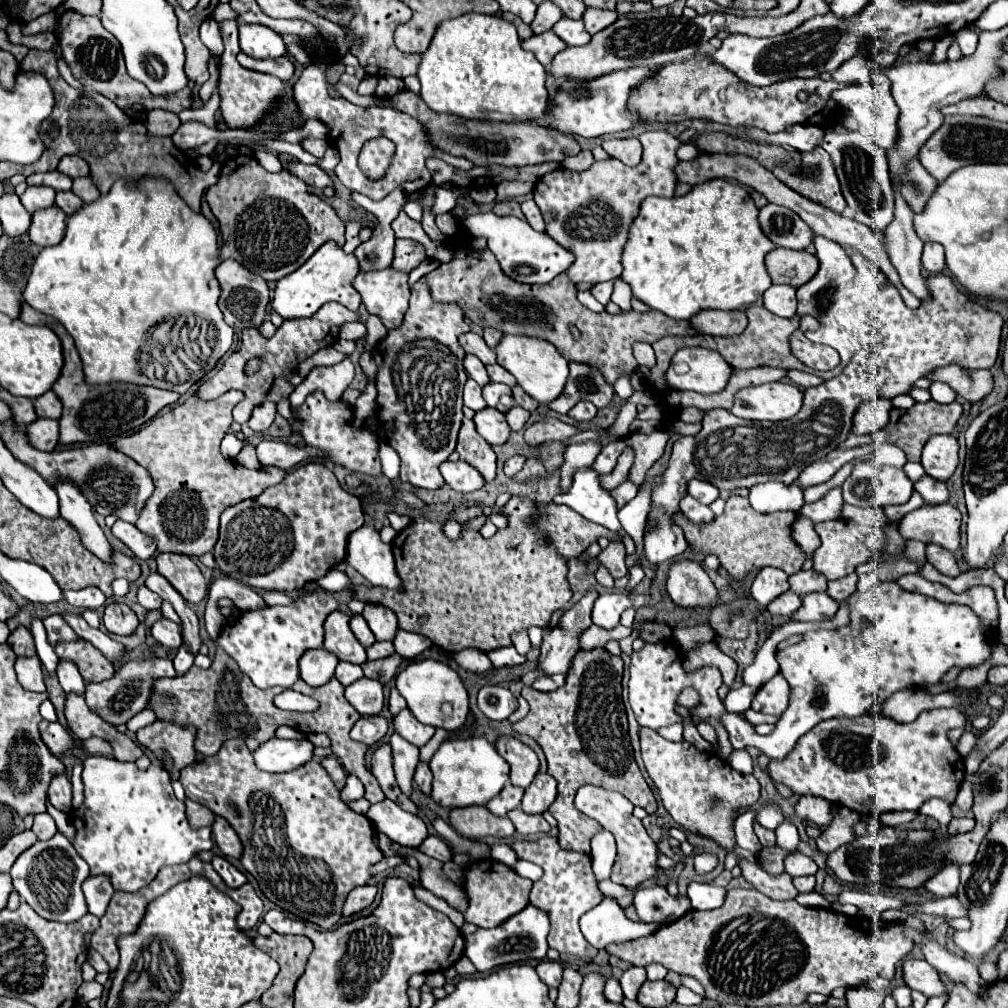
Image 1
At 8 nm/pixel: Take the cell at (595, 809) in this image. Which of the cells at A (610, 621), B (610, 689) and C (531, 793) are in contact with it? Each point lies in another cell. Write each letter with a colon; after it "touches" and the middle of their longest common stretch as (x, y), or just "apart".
A: apart
B: touches (603, 789)
C: apart

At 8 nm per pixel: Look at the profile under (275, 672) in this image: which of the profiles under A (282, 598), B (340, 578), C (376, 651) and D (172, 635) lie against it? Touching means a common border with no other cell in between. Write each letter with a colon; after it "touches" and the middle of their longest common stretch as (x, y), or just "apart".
A: touches (282, 605)
B: touches (325, 590)
C: apart
D: apart

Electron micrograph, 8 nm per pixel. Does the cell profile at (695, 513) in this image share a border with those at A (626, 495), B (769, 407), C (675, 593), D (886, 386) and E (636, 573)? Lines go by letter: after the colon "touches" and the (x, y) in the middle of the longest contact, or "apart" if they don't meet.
A: apart
B: apart
C: apart
D: touches (679, 502)
E: apart

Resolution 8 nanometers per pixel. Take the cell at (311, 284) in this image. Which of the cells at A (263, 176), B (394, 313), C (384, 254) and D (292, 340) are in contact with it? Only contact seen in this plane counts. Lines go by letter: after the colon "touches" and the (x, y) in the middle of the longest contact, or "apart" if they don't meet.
A: touches (309, 257)
B: touches (354, 287)
C: touches (357, 260)
D: touches (320, 307)

